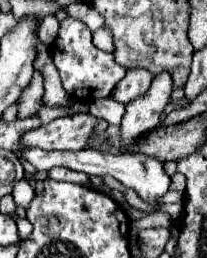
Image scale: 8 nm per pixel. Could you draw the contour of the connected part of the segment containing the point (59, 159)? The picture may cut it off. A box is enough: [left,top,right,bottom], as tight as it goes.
[19,148,183,220]

